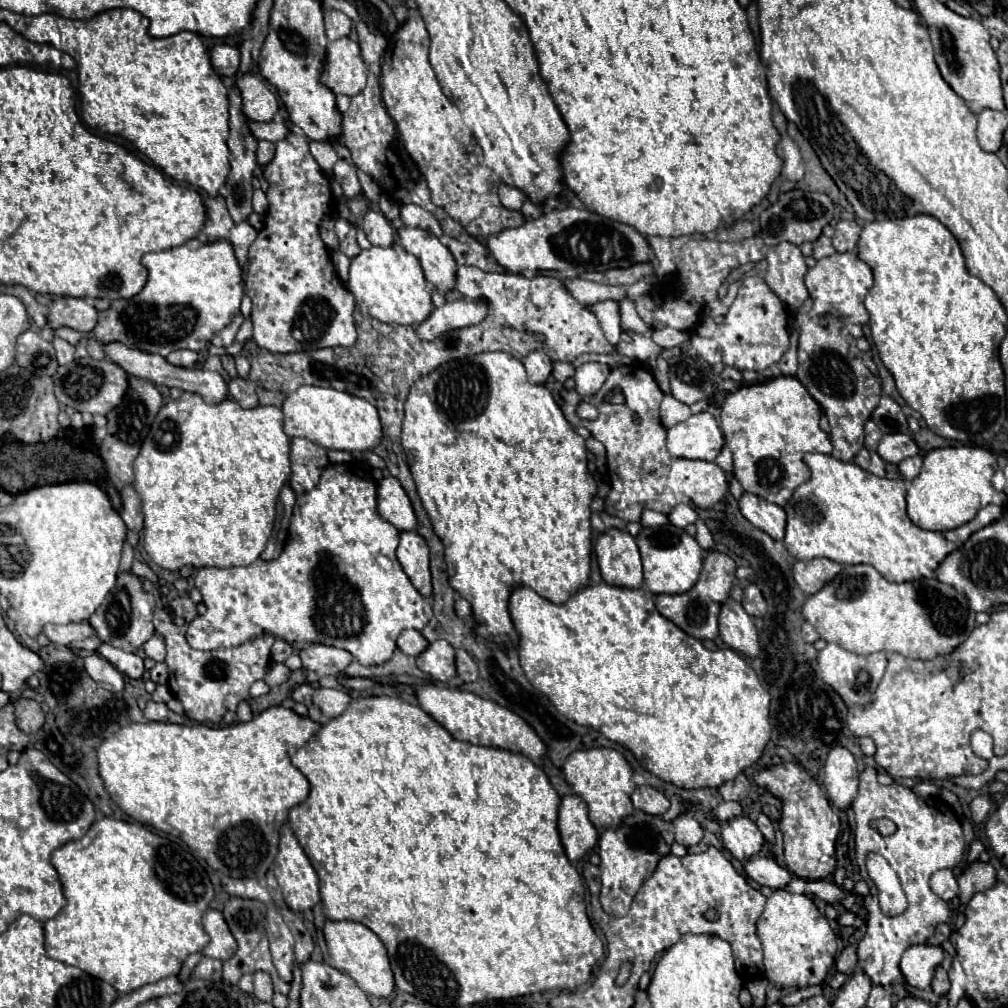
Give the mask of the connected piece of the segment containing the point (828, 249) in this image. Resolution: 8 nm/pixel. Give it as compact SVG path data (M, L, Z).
M822 235L814 241L814 259L822 259L822 257L828 257L832 253L836 253L836 249L832 247L832 243L826 235Z

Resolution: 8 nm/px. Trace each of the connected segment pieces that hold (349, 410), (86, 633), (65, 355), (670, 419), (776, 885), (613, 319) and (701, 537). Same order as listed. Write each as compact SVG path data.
M302 385L298 391L290 393L282 403L284 413L284 433L292 437L304 437L312 443L338 449L338 451L372 451L382 439L382 425L378 411L366 399L350 395L346 391L336 391L332 387Z
M80 621L80 623L68 623L68 625L44 625L42 633L54 645L70 645L94 635L94 629L90 627L88 621Z
M54 337L52 345L54 345L54 349L56 349L56 359L58 359L60 365L68 365L68 363L74 361L74 347L72 347L68 341Z
M666 395L660 403L660 417L662 417L662 425L668 429L680 421L686 421L690 417L690 407L676 401L672 395Z
M754 855L746 865L746 875L754 879L758 885L766 885L770 889L784 889L792 875L786 867L780 867L774 859L768 859L764 855Z
M600 301L596 305L590 305L590 309L596 313L610 345L616 347L620 341L620 335L622 335L620 317L618 317L618 301Z
M702 521L696 523L696 541L698 541L698 545L700 545L704 551L710 551L710 549L714 547L714 539L712 539L708 527L706 527Z

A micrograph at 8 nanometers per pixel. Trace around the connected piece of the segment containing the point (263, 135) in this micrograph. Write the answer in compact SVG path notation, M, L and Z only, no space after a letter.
M248 121L250 125L250 131L256 139L266 139L266 141L280 141L286 137L288 129L282 121L270 121L270 123L256 123L256 121Z

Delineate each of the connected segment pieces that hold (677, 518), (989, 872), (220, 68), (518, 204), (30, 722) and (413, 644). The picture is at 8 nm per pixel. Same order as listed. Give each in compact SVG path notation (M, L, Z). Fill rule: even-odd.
M680 503L680 505L676 505L676 507L670 511L668 519L670 519L671 525L676 525L676 527L684 529L686 525L696 523L700 517L698 517L698 513L696 513L696 509L694 509L694 507Z
M974 861L970 863L960 875L958 875L958 885L960 885L960 901L964 903L962 907L966 907L966 903L972 899L974 893L978 891L986 891L996 883L996 869L990 863L982 863L982 861Z
M218 45L210 53L210 61L218 75L234 77L238 71L238 65L240 65L240 51L232 45Z
M504 183L498 187L498 197L500 197L502 205L504 205L506 209L510 209L510 211L520 211L520 209L522 209L522 203L524 203L524 199L526 199L522 191L518 191L516 187L504 185Z
M18 699L14 703L16 707L16 725L24 731L24 733L36 733L42 725L44 725L44 711L40 709L40 705L32 699Z
M406 629L398 637L398 649L410 657L418 657L426 647L428 647L428 641L420 635L420 631Z

